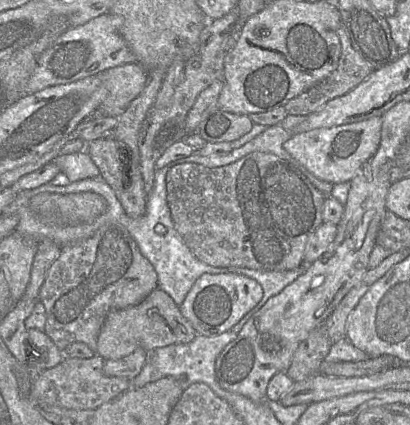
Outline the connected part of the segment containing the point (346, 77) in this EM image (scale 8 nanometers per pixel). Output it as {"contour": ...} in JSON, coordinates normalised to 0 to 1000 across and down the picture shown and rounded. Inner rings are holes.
{"contour":[[[839,61],[824,66],[822,82],[832,106],[822,160],[761,207],[705,235],[693,247],[702,268],[751,273],[800,238],[856,214],[910,169],[910,158],[861,115]]]}

